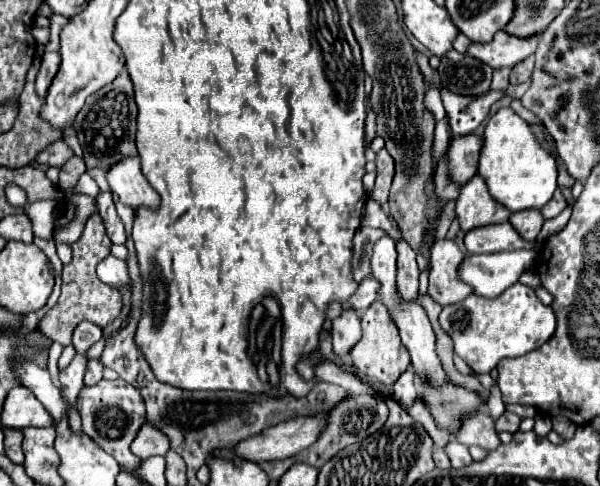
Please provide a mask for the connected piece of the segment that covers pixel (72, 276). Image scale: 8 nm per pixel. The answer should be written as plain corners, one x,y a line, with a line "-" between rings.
93,214
85,222
81,238
71,244
71,248
73,248
73,260
71,260
71,264
67,264
63,268
63,286
61,286
61,296
59,296
57,304
39,322
41,334
45,334
47,338
51,338
53,342
69,346
71,338
73,338
73,330
75,330
75,326
79,322
89,320
89,322
105,328
115,318
119,318
121,308
123,308
121,292
115,290
115,288
111,288
111,286
107,286
107,284
103,284
97,278
97,274
95,274
97,264
111,254
111,246
113,246
113,242
111,242
111,238
105,232
105,224
103,224
101,216

